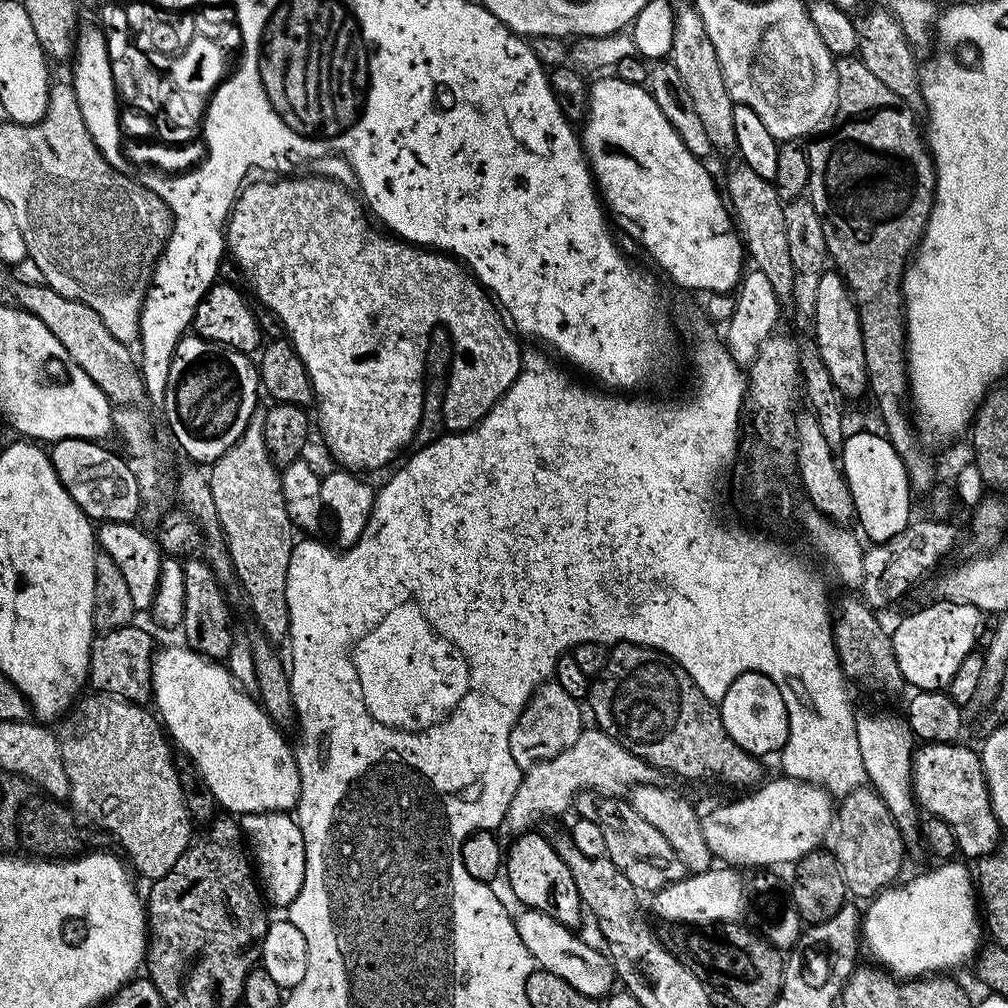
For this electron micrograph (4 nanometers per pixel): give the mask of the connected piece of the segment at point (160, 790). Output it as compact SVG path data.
M85 695L63 717L59 725L61 728L58 728L62 766L66 766L68 779L68 800L81 817L92 816L93 825L99 826L105 833L113 832L120 839L121 846L128 851L131 867L137 873L140 871L145 881L157 880L169 872L178 858L182 858L194 836L192 824L188 821L184 788L172 761L169 737L159 719L139 703L121 700L119 696L91 695Z

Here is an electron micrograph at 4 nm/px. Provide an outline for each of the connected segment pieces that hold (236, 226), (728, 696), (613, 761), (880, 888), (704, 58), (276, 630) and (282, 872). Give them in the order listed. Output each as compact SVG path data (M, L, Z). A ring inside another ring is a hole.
M267 178L254 180L241 187L239 196L232 203L232 213L228 216L226 225L226 248L230 256L236 259L237 266L252 275L257 298L284 323L284 328L288 331L285 332L287 339L292 341L294 350L298 350L302 362L306 362L315 396L314 408L320 411L320 432L324 435L324 444L328 447L329 454L340 463L337 465L341 469L368 474L364 472L386 467L408 443L413 443L424 401L424 351L428 345L428 336L437 326L447 328L452 334L452 367L448 374L448 393L444 399L445 429L465 432L467 428L473 428L507 394L522 367L522 347L520 348L519 344L521 341L514 335L509 321L502 315L495 299L477 282L476 277L461 261L449 256L447 252L417 248L415 244L398 240L379 227L372 228L373 221L365 205L353 204L351 197L347 197L347 193L334 184L324 183L323 180L306 180L303 183L270 181Z
M747 672L734 682L730 682L730 690L719 700L718 707L722 714L722 726L726 726L726 734L742 746L752 756L765 758L779 753L788 737L788 711L786 702L782 702L782 694L778 694L778 686L757 672Z
M595 726L585 727L578 742L553 760L540 760L521 775L520 785L504 815L503 831L519 834L527 832L540 816L560 816L573 807L577 792L585 790L612 790L615 784L648 786L653 783L654 769L644 760L627 752L614 738Z
M871 787L856 788L839 801L834 812L834 855L842 870L844 885L854 897L873 898L888 888L904 864L905 833L896 825L894 814Z
M685 6L675 9L672 22L672 49L668 51L667 59L683 79L713 149L717 153L731 153L736 147L734 101L730 98L730 90L726 90L726 80L722 78L722 66L718 66L718 54L714 54L710 34L706 34L706 26L702 26L702 18L696 13L695 8Z
M257 410L250 418L246 430L242 430L242 438L222 454L207 469L206 479L210 482L210 494L214 497L214 510L220 523L220 531L224 534L224 544L228 548L228 557L232 560L235 579L240 579L244 594L248 598L248 606L256 619L255 627L263 632L264 637L280 646L288 640L290 630L290 610L286 602L286 578L290 570L290 554L294 543L294 525L286 512L285 499L282 492L281 469L273 464L266 450L266 434L264 433L264 412Z
M245 812L238 823L250 849L258 883L267 903L273 909L287 909L294 898L298 898L306 878L306 846L299 824L287 812Z

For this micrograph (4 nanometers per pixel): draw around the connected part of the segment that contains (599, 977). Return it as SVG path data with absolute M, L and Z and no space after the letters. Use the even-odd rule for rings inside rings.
M523 909L515 917L516 929L523 945L530 952L533 961L539 969L557 974L564 982L569 982L574 990L587 997L601 999L607 997L615 987L615 972L607 955L582 939L575 931L562 926L556 919L540 911Z

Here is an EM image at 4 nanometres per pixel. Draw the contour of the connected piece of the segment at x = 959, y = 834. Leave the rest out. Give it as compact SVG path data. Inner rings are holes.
M964 742L917 747L912 757L912 795L929 817L950 826L961 857L983 858L997 851L1002 833L988 800L988 783L975 747L967 748Z

